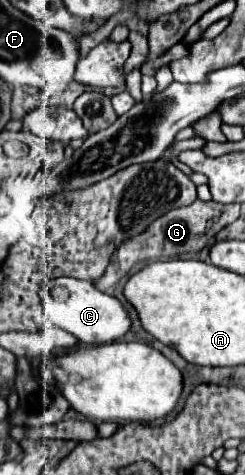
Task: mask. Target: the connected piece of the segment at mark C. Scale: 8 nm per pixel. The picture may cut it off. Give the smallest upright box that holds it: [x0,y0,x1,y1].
[39,276,131,344]

